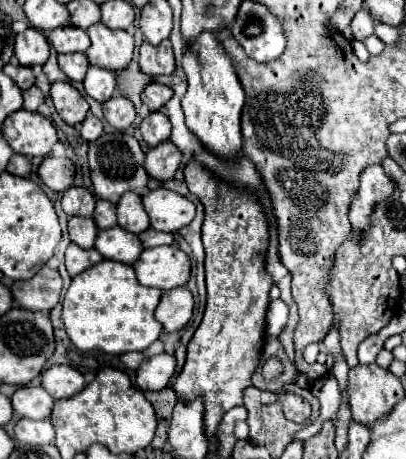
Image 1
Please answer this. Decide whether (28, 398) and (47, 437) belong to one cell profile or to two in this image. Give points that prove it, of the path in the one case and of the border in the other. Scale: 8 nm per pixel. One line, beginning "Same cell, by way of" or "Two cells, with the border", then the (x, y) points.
Two cells, with the border (17, 416), (28, 416), (30, 419), (33, 420), (44, 420), (45, 418), (49, 419)

